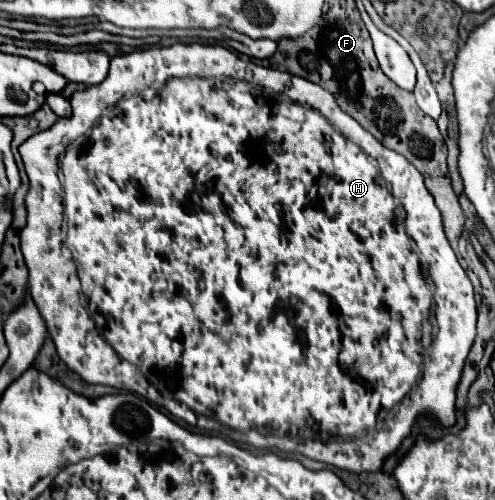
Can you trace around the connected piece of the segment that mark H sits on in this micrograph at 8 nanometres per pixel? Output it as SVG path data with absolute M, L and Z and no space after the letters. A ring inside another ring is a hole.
M176 43L169 47L154 45L110 59L106 79L100 85L72 93L70 105L72 117L58 119L50 129L32 135L20 145L20 155L30 179L30 191L26 195L28 223L20 231L20 245L30 271L30 297L46 321L48 335L60 359L70 371L78 373L86 383L134 391L192 427L218 435L220 423L224 431L230 431L230 439L236 443L246 443L256 449L302 453L352 473L376 473L384 465L384 459L412 433L420 415L434 419L442 427L452 427L456 423L456 387L476 335L478 311L472 283L466 273L458 275L458 271L464 269L442 231L440 211L430 191L424 187L422 175L402 155L380 145L370 132L343 112L334 95L304 78L242 61L236 53L220 45ZM60 167L64 175L62 185L58 179ZM390 185L392 195L404 203L406 211L402 211L400 203L390 195ZM420 255L428 261L434 291L430 291L422 273ZM80 291L84 297L84 313L80 313ZM440 299L442 311L436 311ZM434 317L440 327L436 335L432 335ZM398 405L400 411L392 417L392 409Z

